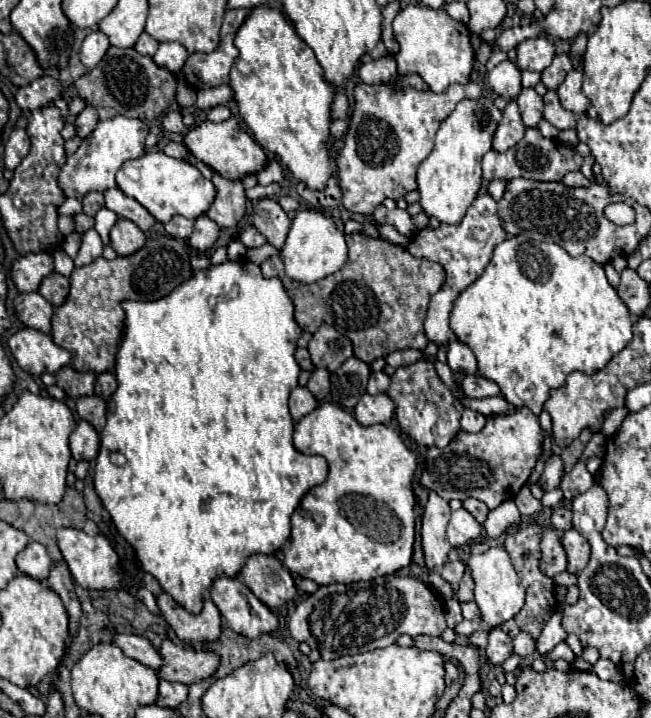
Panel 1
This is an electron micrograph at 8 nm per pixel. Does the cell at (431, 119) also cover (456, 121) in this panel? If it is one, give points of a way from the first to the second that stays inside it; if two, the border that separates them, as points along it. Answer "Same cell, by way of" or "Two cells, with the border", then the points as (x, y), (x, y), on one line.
Two cells, with the border (418, 189), (416, 177), (419, 166), (433, 151), (435, 136), (443, 120), (455, 110), (456, 105), (461, 100), (478, 100), (485, 95)

